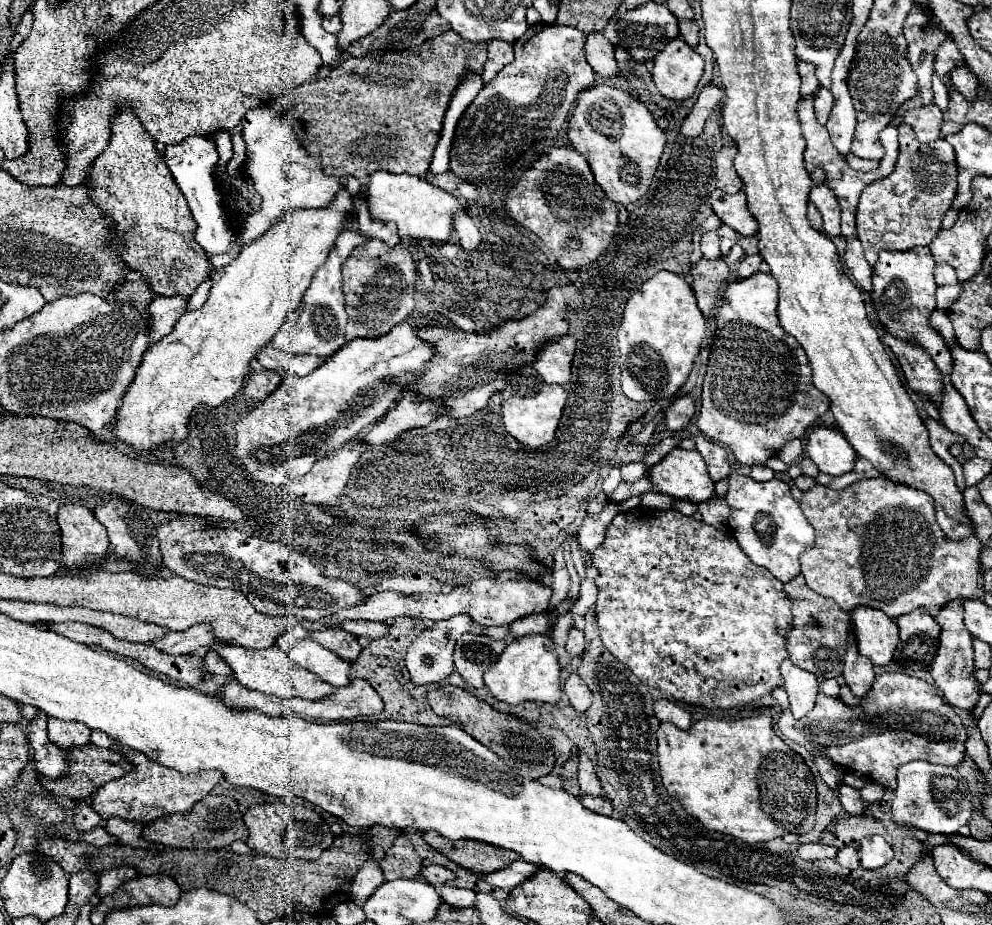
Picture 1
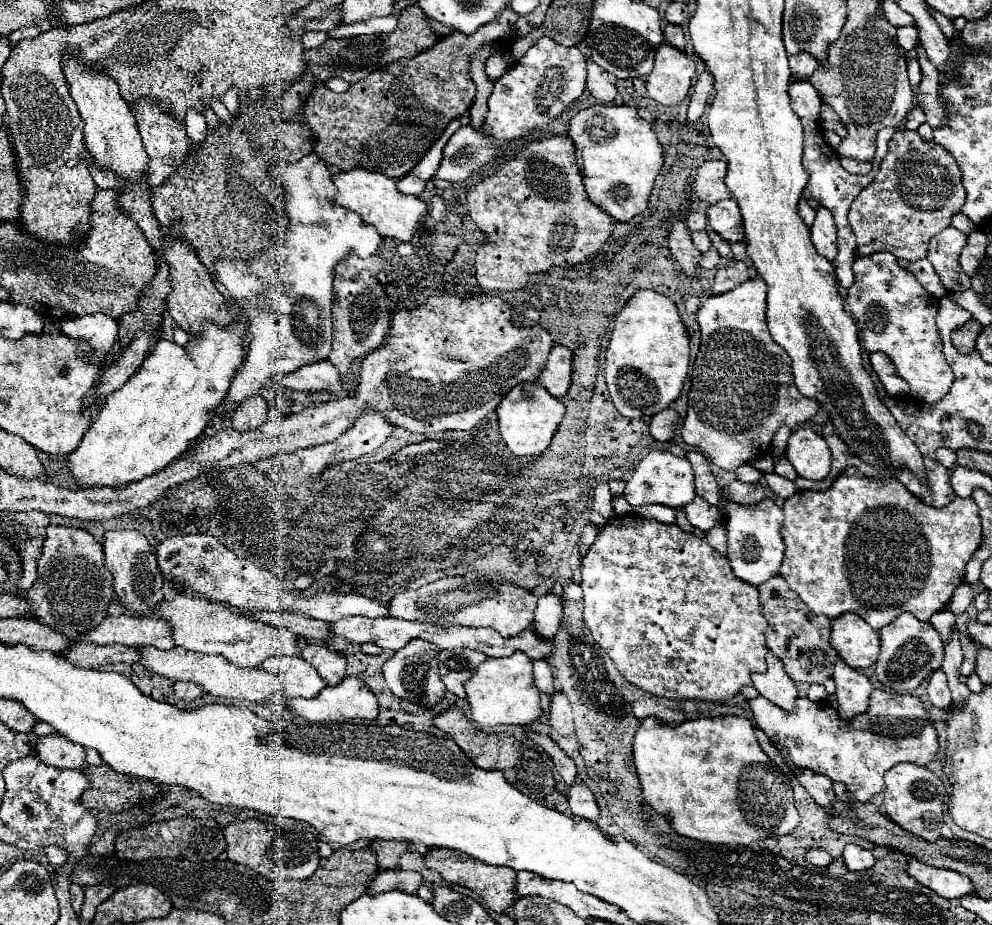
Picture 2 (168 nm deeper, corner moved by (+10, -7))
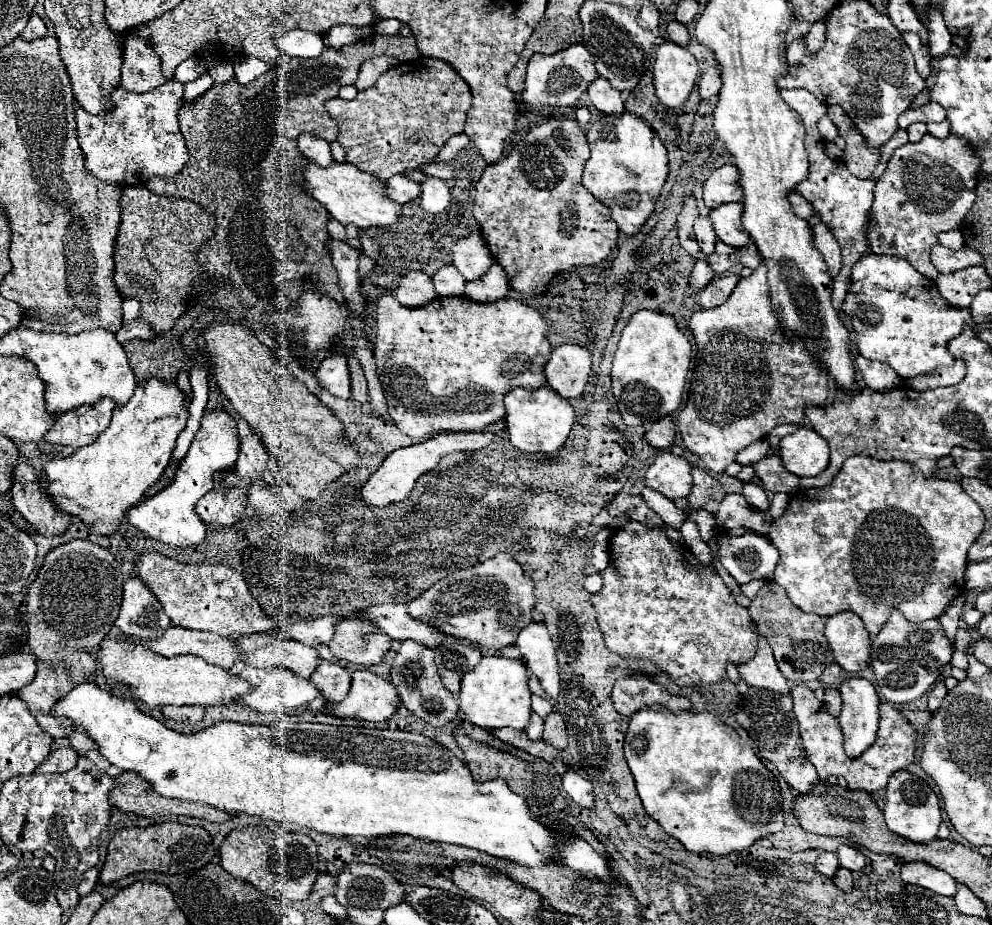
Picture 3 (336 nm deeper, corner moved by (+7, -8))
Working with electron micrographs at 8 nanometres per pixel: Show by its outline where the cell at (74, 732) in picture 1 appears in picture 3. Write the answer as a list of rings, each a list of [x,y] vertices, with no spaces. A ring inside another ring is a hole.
[[[70,747],[64,749],[56,749],[50,753],[50,757],[36,769],[36,773],[64,773],[70,771],[78,761],[78,753]]]

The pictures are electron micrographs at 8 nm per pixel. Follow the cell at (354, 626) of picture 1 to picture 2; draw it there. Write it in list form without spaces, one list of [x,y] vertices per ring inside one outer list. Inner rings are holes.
[[[279,610],[279,612],[257,612],[253,614],[255,620],[273,624],[273,626],[281,626],[281,628],[289,628],[293,634],[303,636],[303,638],[313,638],[317,642],[329,642],[331,634],[327,630],[325,622],[315,622],[315,620],[305,620],[301,618],[301,614],[295,612],[287,612],[287,610]]]

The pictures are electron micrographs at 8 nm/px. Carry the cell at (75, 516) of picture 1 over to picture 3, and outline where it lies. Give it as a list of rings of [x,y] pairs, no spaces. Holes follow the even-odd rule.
[[[74,539],[66,545],[52,549],[44,557],[44,565],[38,577],[26,589],[28,603],[28,647],[30,653],[42,663],[30,685],[16,691],[30,707],[38,725],[54,737],[70,737],[76,729],[66,719],[54,719],[50,707],[58,703],[66,691],[72,691],[78,683],[94,681],[98,675],[98,665],[90,657],[98,643],[108,635],[114,625],[120,601],[122,601],[124,573],[120,571],[116,557],[82,539]]]

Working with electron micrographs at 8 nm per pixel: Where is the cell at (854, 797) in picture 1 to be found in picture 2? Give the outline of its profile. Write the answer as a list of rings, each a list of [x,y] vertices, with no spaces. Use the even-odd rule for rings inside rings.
[[[793,768],[795,776],[799,778],[801,786],[813,796],[813,800],[823,806],[823,808],[831,808],[831,802],[835,802],[835,792],[833,792],[833,782],[829,778],[823,778],[821,774],[815,774],[811,770],[801,770],[801,768]]]

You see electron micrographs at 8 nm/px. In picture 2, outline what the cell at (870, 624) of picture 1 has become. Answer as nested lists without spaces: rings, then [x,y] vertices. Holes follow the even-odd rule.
[[[843,614],[833,620],[831,644],[855,670],[873,666],[879,656],[879,632],[857,614]]]

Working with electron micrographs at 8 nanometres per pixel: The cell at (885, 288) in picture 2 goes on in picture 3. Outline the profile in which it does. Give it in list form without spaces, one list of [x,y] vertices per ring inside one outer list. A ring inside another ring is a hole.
[[[864,255],[854,263],[852,283],[842,303],[842,313],[848,321],[850,343],[856,345],[856,351],[866,359],[888,363],[902,379],[932,373],[932,369],[938,365],[954,365],[954,357],[948,351],[948,341],[958,337],[966,327],[974,327],[970,307],[954,307],[946,303],[932,279],[918,273],[906,259],[894,255]]]

